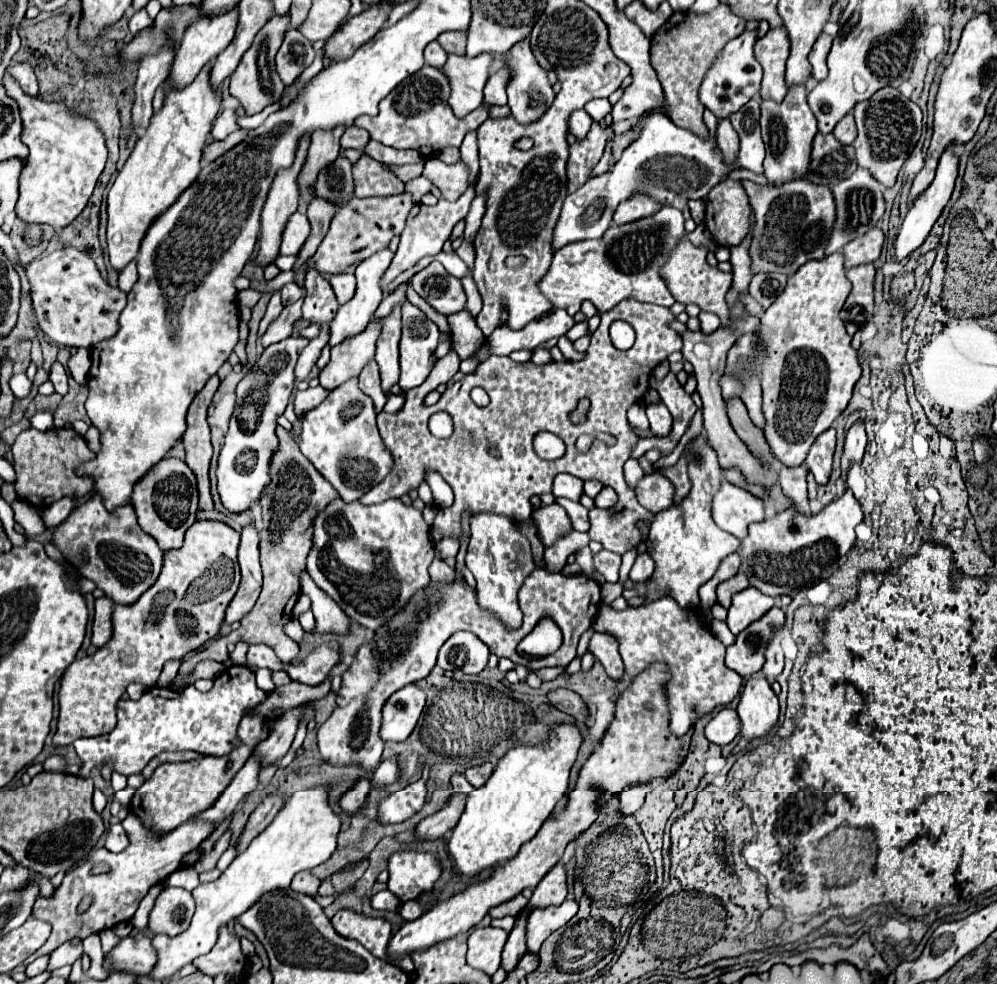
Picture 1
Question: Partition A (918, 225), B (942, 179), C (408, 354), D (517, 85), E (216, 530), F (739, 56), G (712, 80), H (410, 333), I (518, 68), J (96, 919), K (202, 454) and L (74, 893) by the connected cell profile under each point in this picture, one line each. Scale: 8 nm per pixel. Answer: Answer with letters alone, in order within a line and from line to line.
A B
C H
D I
E
F G
J L
K

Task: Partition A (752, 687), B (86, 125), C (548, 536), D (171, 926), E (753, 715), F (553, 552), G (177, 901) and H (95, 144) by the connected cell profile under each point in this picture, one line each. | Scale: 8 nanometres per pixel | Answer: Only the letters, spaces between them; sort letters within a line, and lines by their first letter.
A E
B H
C
D G
F

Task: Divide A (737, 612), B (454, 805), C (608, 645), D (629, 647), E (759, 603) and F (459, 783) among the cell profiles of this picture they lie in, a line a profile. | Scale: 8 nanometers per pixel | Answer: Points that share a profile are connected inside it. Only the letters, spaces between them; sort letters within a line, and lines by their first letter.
A E
B
C
D
F

